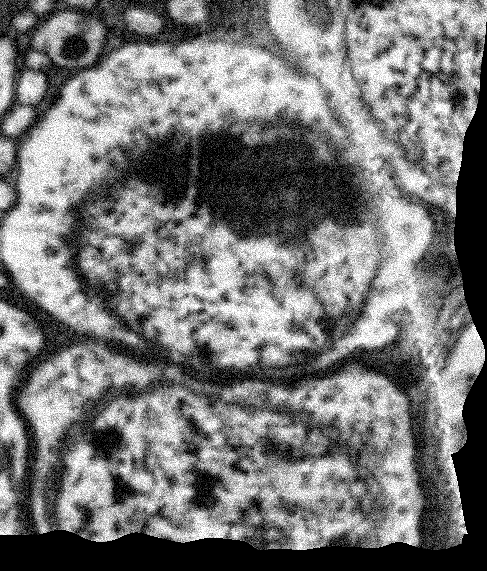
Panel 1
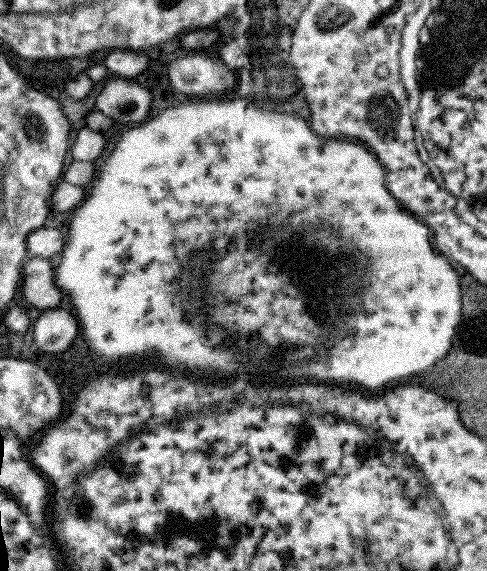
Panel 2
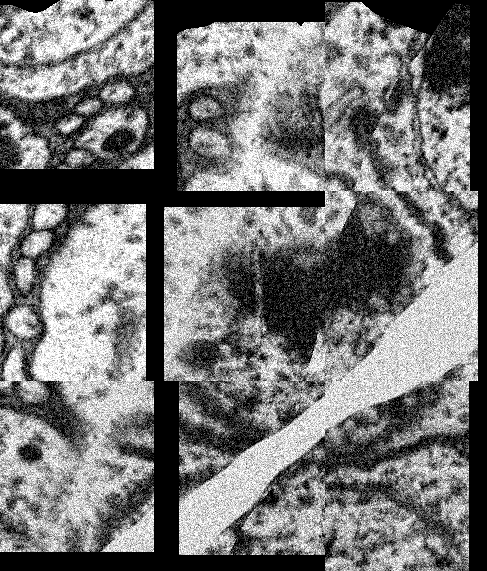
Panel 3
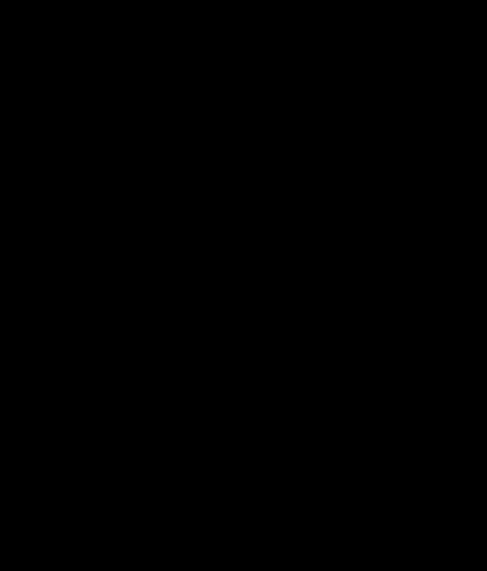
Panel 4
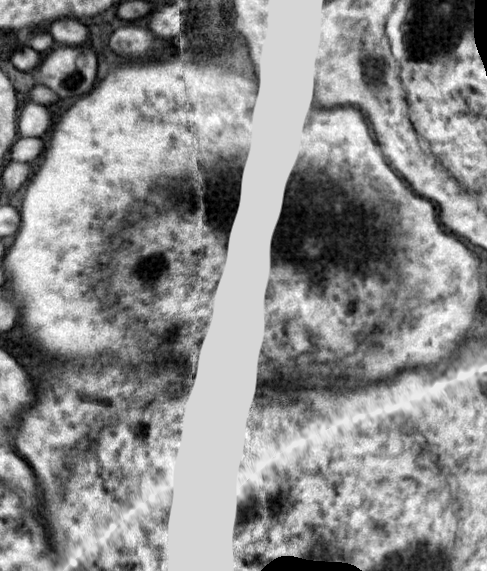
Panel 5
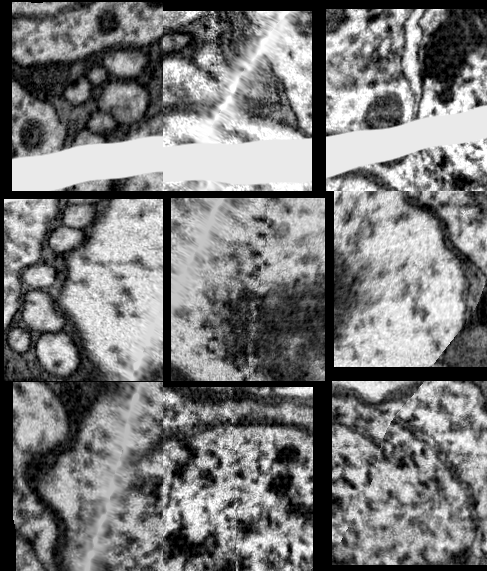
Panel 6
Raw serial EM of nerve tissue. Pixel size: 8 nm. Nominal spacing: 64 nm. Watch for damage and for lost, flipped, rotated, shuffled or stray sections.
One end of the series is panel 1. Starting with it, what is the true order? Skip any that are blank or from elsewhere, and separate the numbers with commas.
1, 3, 5, 2, 6

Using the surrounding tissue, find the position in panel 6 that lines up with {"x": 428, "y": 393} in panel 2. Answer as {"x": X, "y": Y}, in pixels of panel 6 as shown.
{"x": 448, "y": 386}

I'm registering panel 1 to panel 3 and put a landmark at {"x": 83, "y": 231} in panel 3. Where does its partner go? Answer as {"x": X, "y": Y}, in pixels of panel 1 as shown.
{"x": 60, "y": 108}

